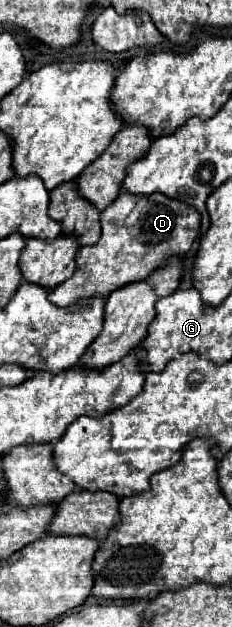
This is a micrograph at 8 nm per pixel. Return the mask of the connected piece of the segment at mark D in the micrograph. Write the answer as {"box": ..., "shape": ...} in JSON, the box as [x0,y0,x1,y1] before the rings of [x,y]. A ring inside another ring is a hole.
{"box":[48,193,200,307],"shape":[[[120,193],[118,199],[100,213],[100,223],[100,241],[90,247],[80,247],[74,275],[48,293],[48,299],[56,307],[70,307],[88,297],[108,297],[128,283],[148,279],[156,269],[166,265],[170,257],[184,257],[200,233],[200,215],[196,209],[160,193]],[[80,273],[84,279],[80,279]]]}

